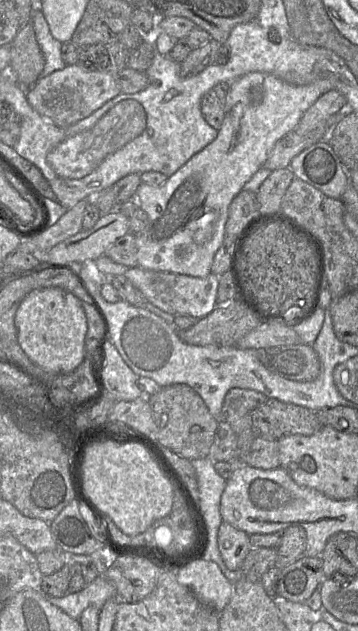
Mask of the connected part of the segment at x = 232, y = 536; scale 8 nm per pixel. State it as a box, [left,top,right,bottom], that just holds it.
[218,521,252,571]

